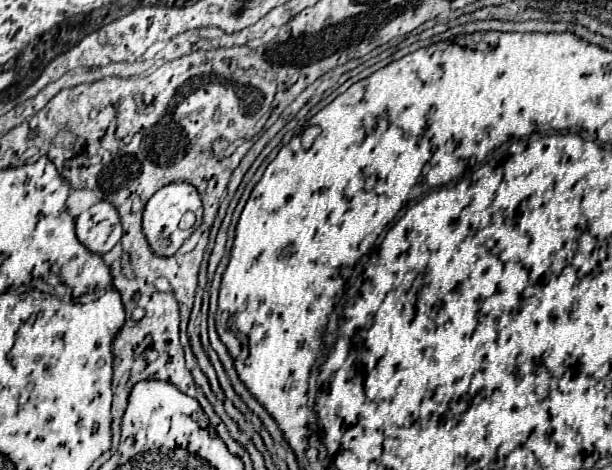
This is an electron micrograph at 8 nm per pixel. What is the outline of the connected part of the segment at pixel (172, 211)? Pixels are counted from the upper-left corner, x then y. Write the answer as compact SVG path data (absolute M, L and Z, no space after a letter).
M178 180L178 182L172 182L172 184L166 184L162 186L146 204L144 208L144 218L142 218L142 228L144 228L144 236L152 248L152 252L156 256L172 256L178 252L178 248L182 246L182 242L194 232L194 230L180 230L178 228L178 222L182 218L182 214L186 210L192 210L196 214L196 226L200 224L202 220L202 202L200 202L200 196L196 192L196 188L184 180Z

